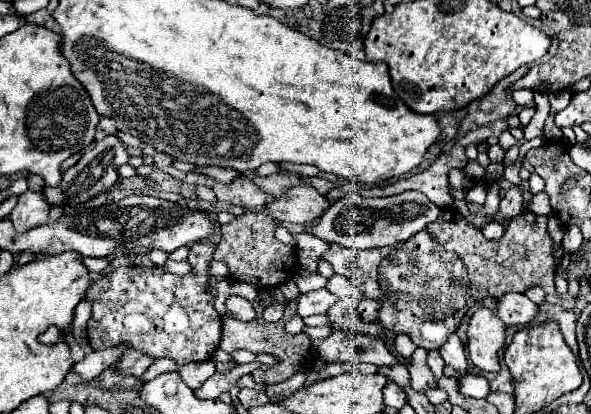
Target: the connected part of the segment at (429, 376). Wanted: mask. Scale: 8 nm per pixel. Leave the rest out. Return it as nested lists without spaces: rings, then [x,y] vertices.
[[[418,347],[414,351],[414,355],[410,357],[410,363],[408,363],[408,373],[410,373],[412,389],[418,391],[418,393],[426,393],[426,391],[438,387],[436,385],[436,377],[432,373],[432,369],[428,367],[426,359],[428,359],[428,351]]]

